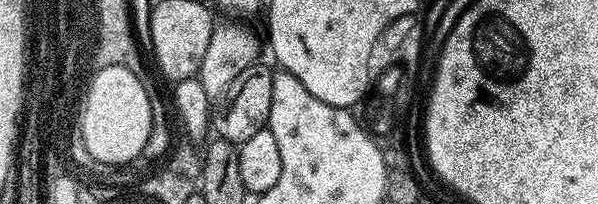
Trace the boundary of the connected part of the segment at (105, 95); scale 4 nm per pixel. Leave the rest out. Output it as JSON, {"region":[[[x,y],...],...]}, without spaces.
{"region":[[[107,66],[95,73],[95,86],[87,97],[88,110],[82,113],[82,139],[94,159],[104,164],[124,167],[143,154],[146,139],[150,139],[153,98],[148,98],[147,84],[126,66]]]}

